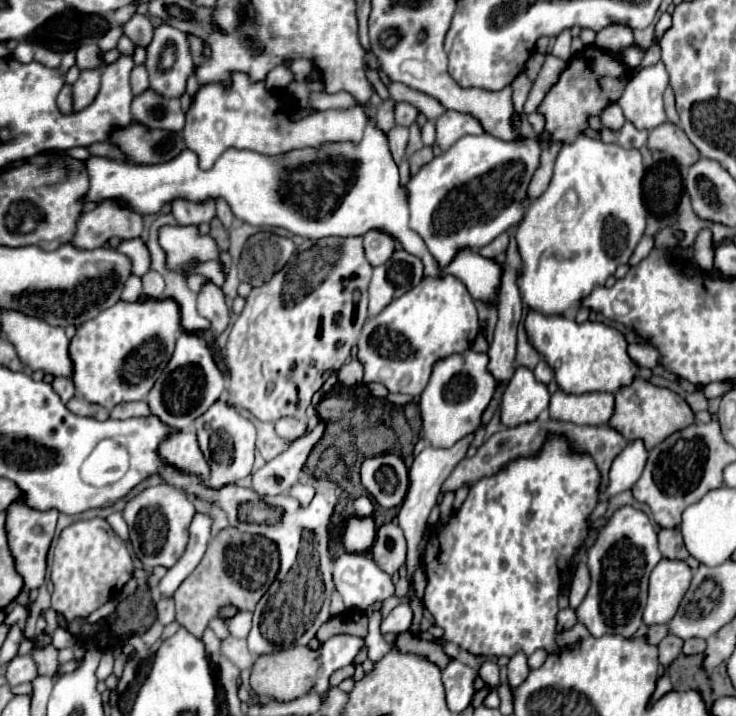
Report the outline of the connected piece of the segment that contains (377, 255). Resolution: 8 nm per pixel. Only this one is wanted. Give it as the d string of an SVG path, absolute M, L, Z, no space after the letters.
M368 230L364 234L364 250L368 262L372 266L380 266L394 254L396 240L382 230Z

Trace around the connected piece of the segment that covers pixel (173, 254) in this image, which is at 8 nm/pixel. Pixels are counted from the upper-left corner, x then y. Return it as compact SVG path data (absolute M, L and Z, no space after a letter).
M196 224L162 226L158 230L158 244L166 252L166 266L184 278L208 260L220 260L220 248L210 234L200 234Z

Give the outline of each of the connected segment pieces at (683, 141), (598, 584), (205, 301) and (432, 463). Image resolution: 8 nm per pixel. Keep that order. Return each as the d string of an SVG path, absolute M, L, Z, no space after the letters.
M670 122L660 124L650 132L648 148L670 154L680 166L692 166L700 158L700 154L696 156L696 148L690 144L688 136Z
M624 506L610 516L588 550L592 584L586 600L576 608L578 620L588 626L592 636L604 636L610 632L632 638L638 632L648 600L648 578L660 560L662 554L658 550L656 530L642 510Z
M208 282L198 294L198 312L210 320L212 330L222 334L230 322L230 308L224 302L224 294L218 286Z
M466 436L466 440L460 440L458 444L454 444L452 448L434 448L434 446L426 446L416 458L414 458L414 464L410 468L410 488L408 488L408 494L404 498L404 504L398 512L398 522L406 534L406 542L408 542L408 560L406 560L406 568L408 568L408 582L410 582L410 608L414 612L414 618L412 618L412 626L410 626L410 632L412 634L420 634L422 628L420 628L420 622L422 622L422 600L416 596L416 588L414 588L414 574L420 566L420 542L422 542L422 536L428 528L428 516L432 512L432 508L436 506L436 500L442 492L442 484L444 480L448 478L448 474L454 470L454 466L464 458L466 450L468 450L468 444L470 444L472 436Z

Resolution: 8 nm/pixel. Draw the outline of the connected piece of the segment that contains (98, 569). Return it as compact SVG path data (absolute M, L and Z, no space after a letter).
M102 518L82 520L62 530L52 564L52 608L66 620L86 618L104 602L116 598L132 578L134 564L122 538Z

